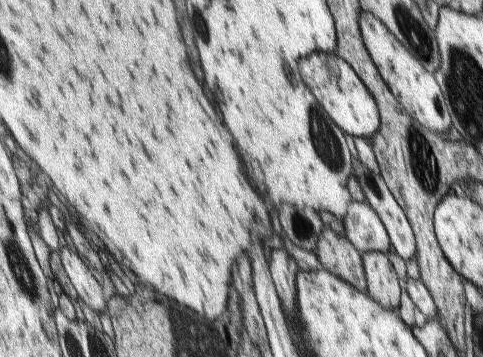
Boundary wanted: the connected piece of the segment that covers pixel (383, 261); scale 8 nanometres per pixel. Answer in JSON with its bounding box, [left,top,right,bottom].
[362,252,401,308]

